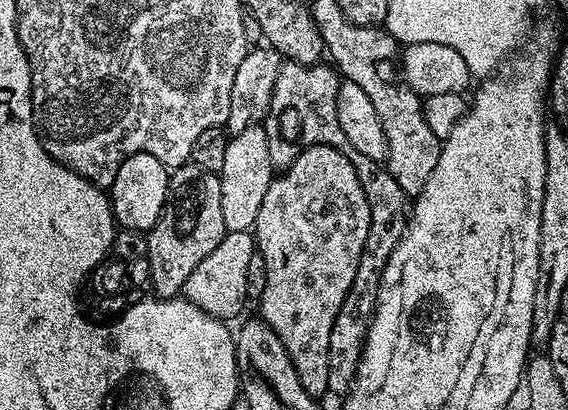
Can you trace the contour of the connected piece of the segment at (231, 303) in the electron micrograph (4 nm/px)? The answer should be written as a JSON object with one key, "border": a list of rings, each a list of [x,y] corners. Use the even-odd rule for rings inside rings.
{"border":[[[226,231],[223,241],[199,261],[195,273],[187,277],[183,295],[203,313],[222,321],[230,321],[247,304],[247,264],[255,253],[255,239],[248,231]]]}

